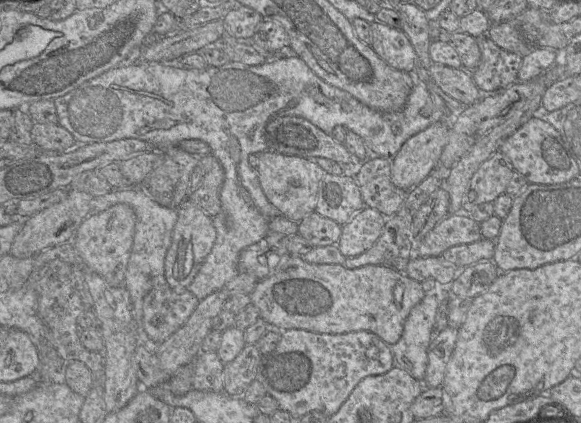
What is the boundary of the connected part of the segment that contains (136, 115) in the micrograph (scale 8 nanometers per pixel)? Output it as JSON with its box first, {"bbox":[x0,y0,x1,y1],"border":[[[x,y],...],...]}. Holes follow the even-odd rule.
{"bbox":[53,54,465,300],"border":[[[288,54],[269,56],[269,59],[261,65],[250,66],[230,61],[220,67],[208,66],[202,70],[181,69],[170,65],[170,63],[160,62],[125,64],[86,81],[53,101],[58,115],[58,124],[74,136],[77,144],[134,138],[150,144],[151,150],[156,150],[172,158],[180,166],[180,180],[176,186],[170,208],[178,208],[182,202],[188,199],[190,178],[194,168],[200,163],[198,157],[182,150],[179,143],[182,140],[199,139],[209,145],[211,154],[218,159],[224,170],[225,178],[220,191],[221,211],[212,217],[216,229],[214,245],[188,286],[188,290],[198,300],[202,300],[213,292],[221,290],[226,283],[240,273],[237,266],[240,252],[264,238],[270,232],[269,220],[279,214],[262,190],[257,169],[251,167],[248,161],[251,154],[260,154],[260,152],[268,150],[265,129],[272,119],[283,116],[299,116],[330,135],[336,126],[344,126],[362,138],[370,152],[369,158],[380,156],[391,159],[410,137],[444,119],[444,113],[435,105],[429,116],[420,114],[420,109],[426,105],[432,92],[438,94],[446,104],[457,112],[465,107],[459,101],[446,97],[431,80],[429,82],[416,81],[401,110],[379,111],[361,103],[345,90],[328,84],[318,77],[300,57]],[[393,124],[400,128],[399,133],[394,134]]]}

